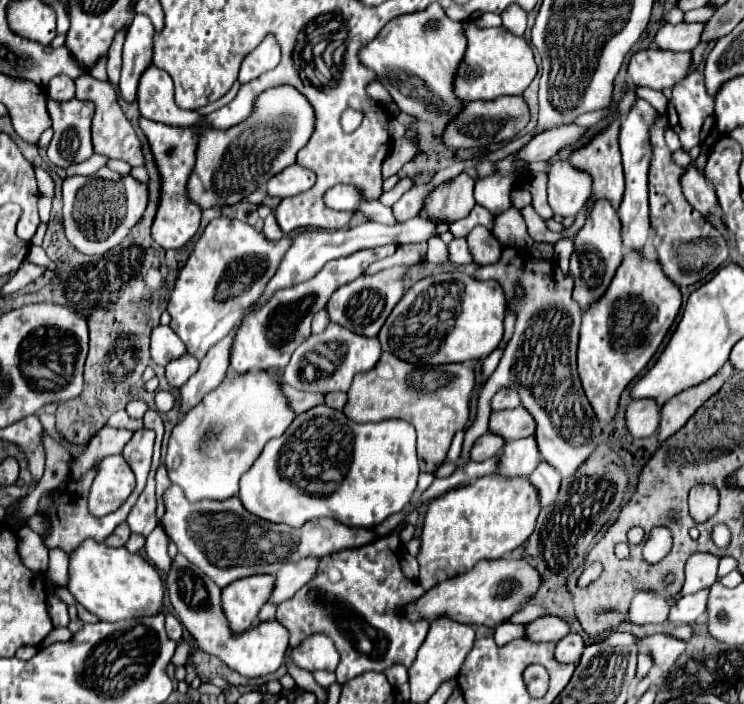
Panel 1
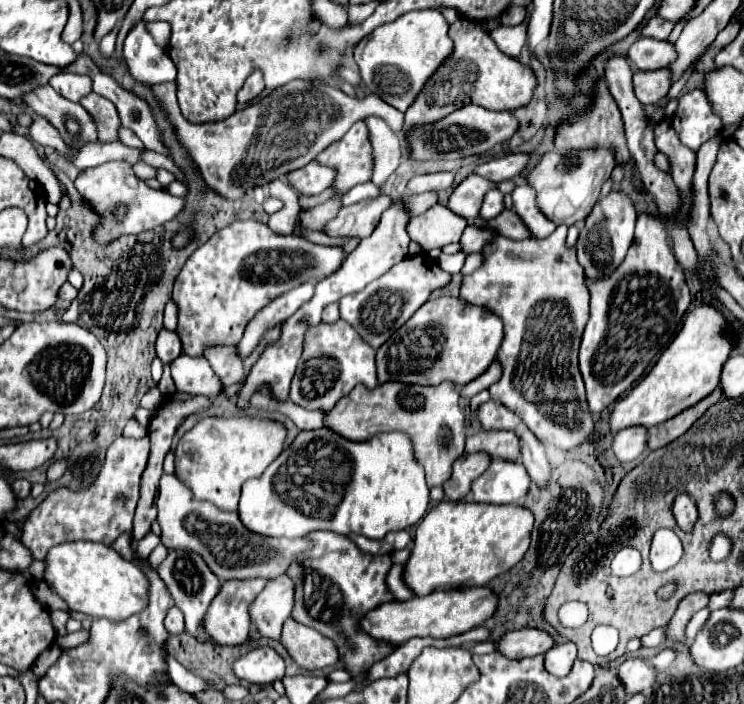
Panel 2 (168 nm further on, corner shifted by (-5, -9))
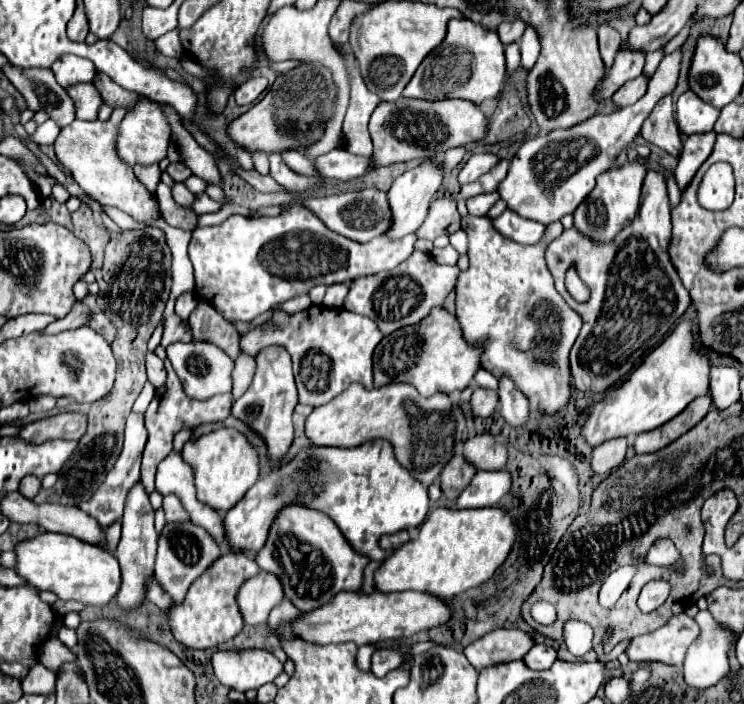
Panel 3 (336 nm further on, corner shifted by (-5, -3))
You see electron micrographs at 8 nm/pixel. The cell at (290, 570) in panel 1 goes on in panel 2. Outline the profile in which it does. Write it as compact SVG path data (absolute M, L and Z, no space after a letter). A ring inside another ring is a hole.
M287 574L267 582L263 594L259 594L251 604L251 620L261 632L261 636L279 642L283 622L291 616L293 604L295 604L295 582L291 582Z

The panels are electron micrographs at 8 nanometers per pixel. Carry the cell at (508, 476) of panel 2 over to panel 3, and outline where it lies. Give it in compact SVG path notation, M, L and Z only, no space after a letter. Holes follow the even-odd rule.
M477 472L463 494L455 500L455 508L487 508L495 506L511 490L511 474L499 472Z

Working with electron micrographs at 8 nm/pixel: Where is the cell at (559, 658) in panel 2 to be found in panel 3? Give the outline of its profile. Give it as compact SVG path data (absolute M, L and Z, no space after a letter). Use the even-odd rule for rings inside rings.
M535 644L527 652L527 656L523 656L523 662L531 670L547 670L553 666L555 660L557 660L557 650L553 650L551 646L545 646L545 644Z

